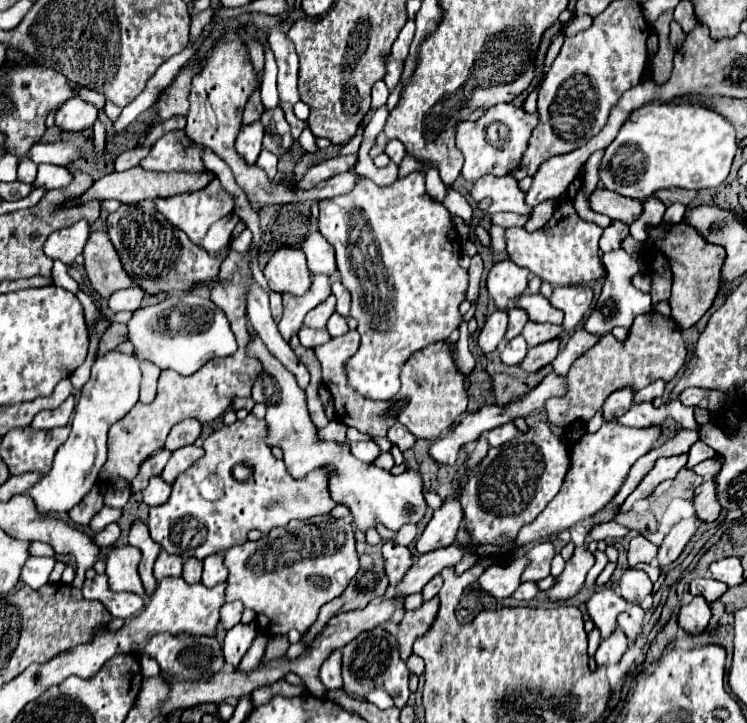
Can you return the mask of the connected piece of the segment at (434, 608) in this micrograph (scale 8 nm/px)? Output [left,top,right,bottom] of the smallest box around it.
[398,596,438,662]

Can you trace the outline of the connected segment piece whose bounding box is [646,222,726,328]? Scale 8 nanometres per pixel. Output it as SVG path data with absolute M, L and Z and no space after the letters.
M684 222L670 228L666 226L650 228L650 238L646 244L660 248L664 256L668 256L674 274L670 296L672 318L680 328L692 328L708 312L720 290L720 268L726 258L726 252L720 246L704 242L702 236Z

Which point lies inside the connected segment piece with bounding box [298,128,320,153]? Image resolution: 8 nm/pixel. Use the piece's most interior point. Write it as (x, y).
(308, 143)

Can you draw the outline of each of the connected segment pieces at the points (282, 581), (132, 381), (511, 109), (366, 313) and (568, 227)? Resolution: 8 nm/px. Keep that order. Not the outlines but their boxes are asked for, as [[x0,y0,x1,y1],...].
[[224,514,360,636],[28,350,142,516],[456,104,534,182],[318,170,468,400],[506,196,604,286]]

